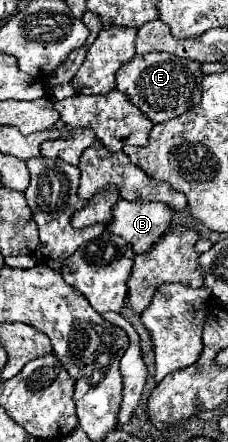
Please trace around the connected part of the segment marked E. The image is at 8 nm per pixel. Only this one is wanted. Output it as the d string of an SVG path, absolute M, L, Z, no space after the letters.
M149 52L145 56L133 56L129 64L119 68L117 90L129 96L133 106L137 106L153 124L157 124L173 120L197 106L201 100L201 80L201 62L185 60L167 52Z

